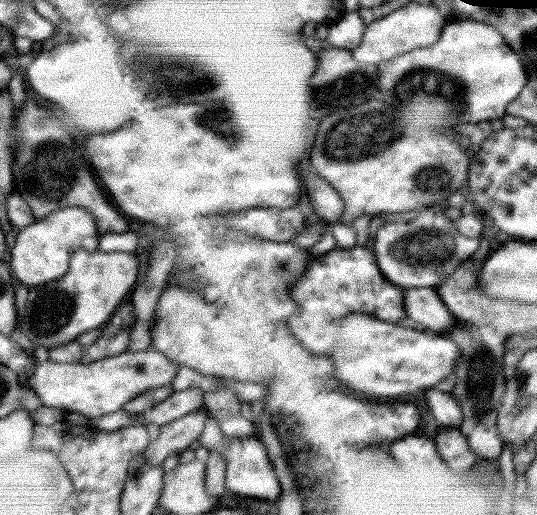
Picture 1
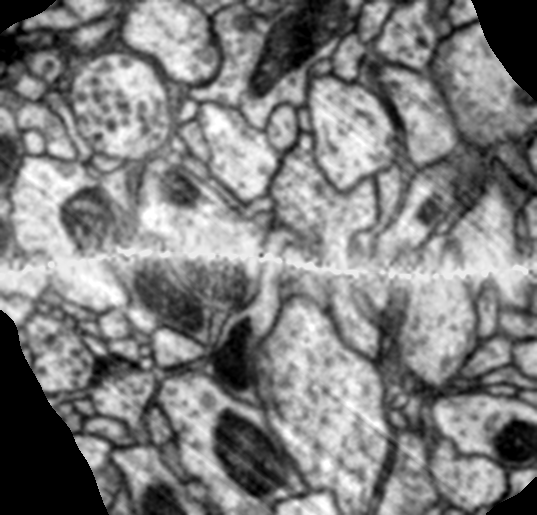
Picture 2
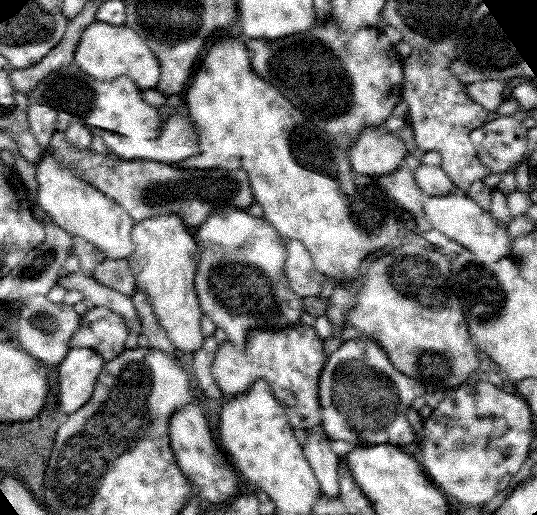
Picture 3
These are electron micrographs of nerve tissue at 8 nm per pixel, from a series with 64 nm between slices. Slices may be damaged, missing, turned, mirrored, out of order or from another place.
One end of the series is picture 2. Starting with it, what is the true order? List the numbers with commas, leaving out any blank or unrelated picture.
2, 1, 3

